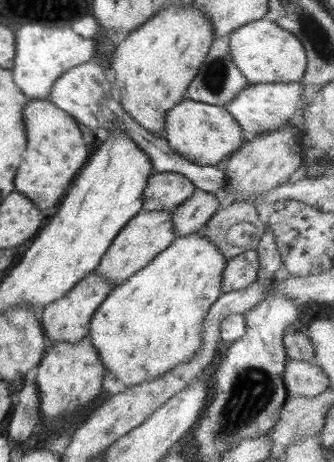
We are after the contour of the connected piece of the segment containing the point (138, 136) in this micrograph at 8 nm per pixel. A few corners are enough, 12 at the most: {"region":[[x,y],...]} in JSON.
{"region":[[99,60],[53,84],[57,108],[95,130],[122,129],[156,172],[180,173],[203,192],[228,191],[225,172],[183,159],[111,94]]}

